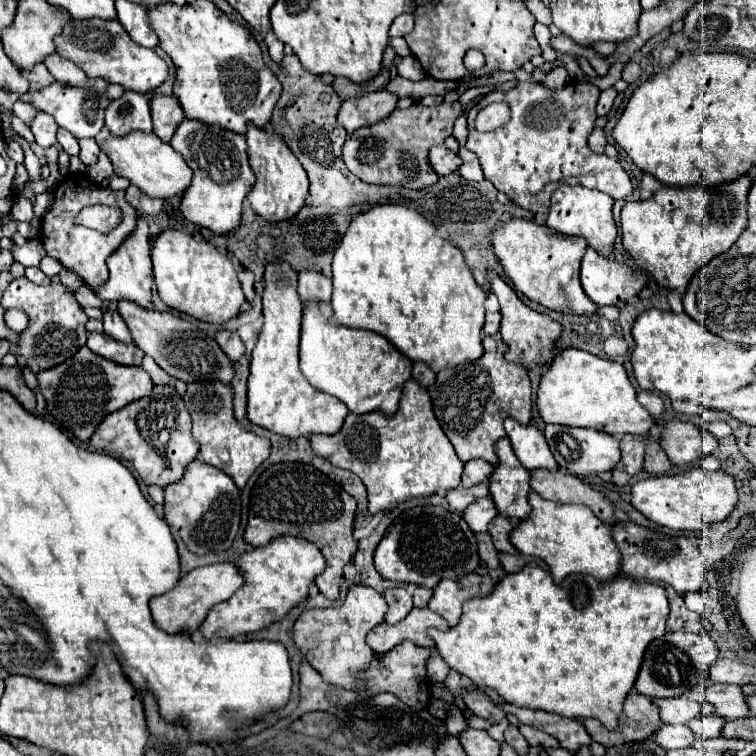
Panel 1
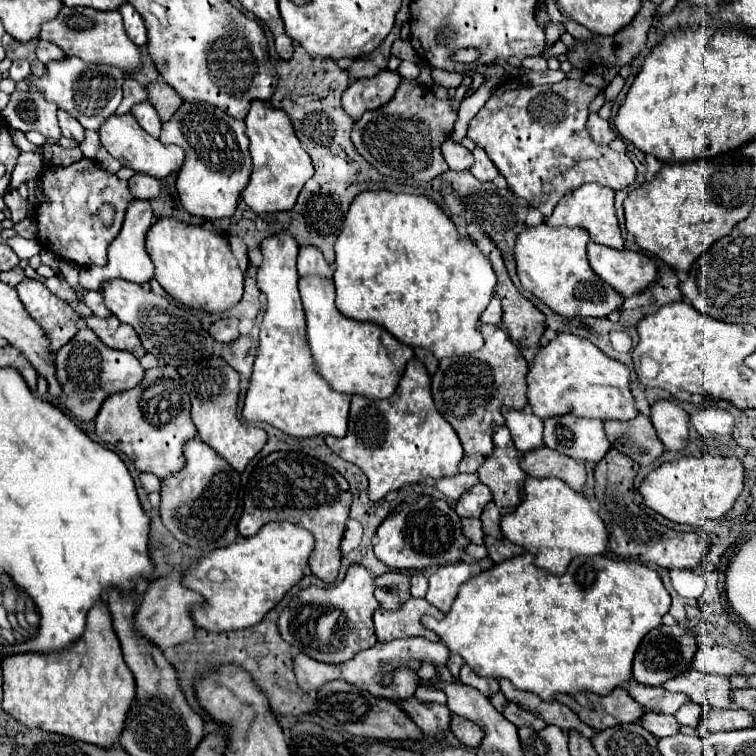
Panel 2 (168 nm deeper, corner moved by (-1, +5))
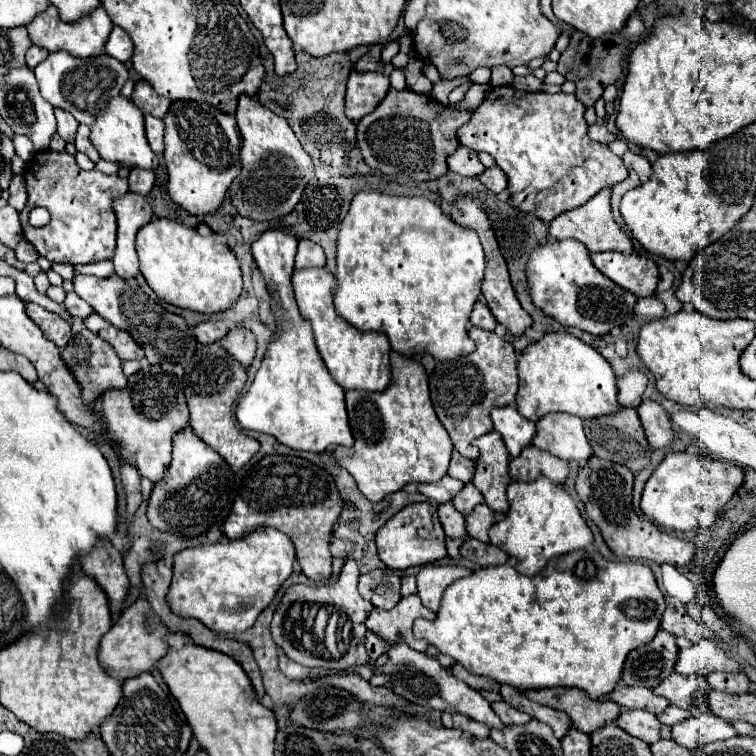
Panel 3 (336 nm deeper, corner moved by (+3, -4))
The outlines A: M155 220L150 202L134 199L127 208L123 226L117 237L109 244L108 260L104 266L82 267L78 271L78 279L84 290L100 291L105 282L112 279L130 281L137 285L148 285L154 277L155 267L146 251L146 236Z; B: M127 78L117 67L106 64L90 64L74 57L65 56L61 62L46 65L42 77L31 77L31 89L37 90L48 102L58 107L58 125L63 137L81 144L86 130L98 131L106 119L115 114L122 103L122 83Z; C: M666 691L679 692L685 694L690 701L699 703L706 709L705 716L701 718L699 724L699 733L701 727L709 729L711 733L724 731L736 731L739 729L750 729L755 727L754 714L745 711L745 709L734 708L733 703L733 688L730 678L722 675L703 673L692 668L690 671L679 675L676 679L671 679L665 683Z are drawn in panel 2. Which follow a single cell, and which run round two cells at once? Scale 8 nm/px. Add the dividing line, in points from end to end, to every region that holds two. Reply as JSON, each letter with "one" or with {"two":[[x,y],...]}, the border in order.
{"A":"one","B":{"two":[[58,110],[62,109],[70,114],[85,130]]},"C":{"two":[[733,708],[710,707],[706,709]]}}

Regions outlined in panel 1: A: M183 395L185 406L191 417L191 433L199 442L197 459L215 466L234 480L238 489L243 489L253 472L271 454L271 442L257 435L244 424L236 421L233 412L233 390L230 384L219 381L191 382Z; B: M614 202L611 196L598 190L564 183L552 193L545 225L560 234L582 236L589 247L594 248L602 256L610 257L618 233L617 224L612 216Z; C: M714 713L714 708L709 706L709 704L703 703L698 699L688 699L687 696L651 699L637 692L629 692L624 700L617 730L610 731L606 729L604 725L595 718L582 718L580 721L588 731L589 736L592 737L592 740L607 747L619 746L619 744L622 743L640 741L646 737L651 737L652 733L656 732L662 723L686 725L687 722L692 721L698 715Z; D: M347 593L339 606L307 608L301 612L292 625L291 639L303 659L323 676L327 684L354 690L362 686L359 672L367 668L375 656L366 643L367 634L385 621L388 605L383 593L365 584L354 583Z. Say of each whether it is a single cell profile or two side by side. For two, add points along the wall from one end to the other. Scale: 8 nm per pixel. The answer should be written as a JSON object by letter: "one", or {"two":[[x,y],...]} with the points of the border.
{"A":"one","B":"one","C":{"two":[[652,699],[651,701],[658,710],[659,719],[663,722]]},"D":"one"}

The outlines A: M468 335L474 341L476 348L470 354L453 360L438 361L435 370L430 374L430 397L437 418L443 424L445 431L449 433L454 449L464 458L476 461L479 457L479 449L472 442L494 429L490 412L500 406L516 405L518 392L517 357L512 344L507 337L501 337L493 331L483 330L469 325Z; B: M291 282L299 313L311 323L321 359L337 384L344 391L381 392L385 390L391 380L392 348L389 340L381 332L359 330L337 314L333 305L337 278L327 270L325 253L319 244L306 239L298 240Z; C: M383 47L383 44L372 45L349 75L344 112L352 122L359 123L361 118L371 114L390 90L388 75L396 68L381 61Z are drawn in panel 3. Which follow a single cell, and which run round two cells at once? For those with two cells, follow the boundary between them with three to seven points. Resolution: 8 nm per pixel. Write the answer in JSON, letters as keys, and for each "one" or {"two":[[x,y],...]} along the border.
{"A":"one","B":{"two":[[325,267],[314,266],[294,269]]},"C":{"two":[[353,69],[358,71],[378,71],[387,75]]}}

